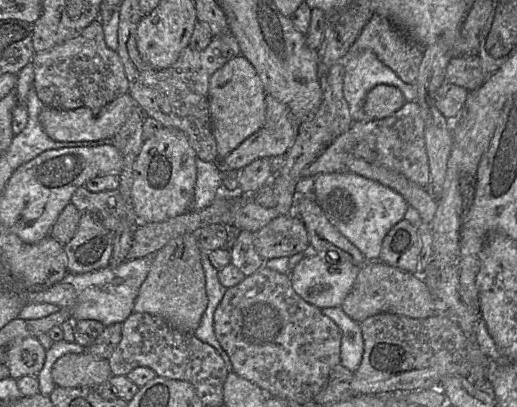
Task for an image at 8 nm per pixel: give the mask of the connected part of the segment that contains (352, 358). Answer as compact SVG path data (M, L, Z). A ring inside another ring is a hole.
M341 307L321 309L342 331L340 364L355 372L363 357L364 340L360 324L351 319Z

